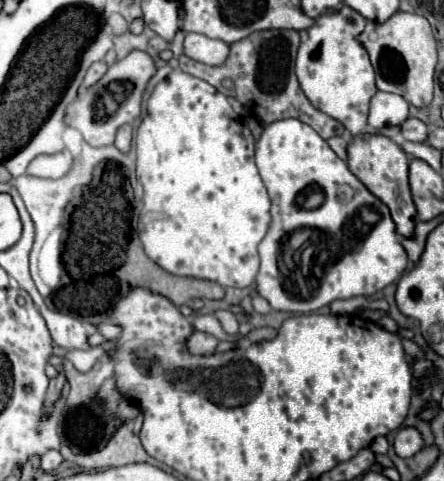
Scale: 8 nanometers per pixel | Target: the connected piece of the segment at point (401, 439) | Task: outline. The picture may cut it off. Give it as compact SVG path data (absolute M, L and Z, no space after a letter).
M404 427L394 439L394 449L400 457L414 457L424 447L422 433L416 427Z

